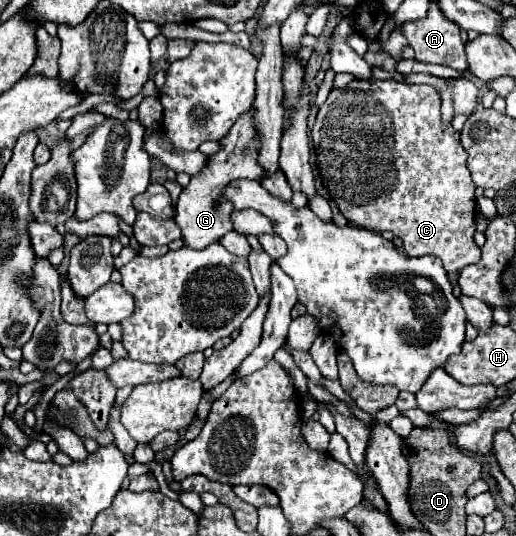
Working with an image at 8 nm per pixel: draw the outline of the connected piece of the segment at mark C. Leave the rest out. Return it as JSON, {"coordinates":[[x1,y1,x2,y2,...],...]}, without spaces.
{"coordinates":[[353,80,349,82,345,88,337,88,331,90,327,100,319,106,317,118,315,118,315,126,311,130,311,138,315,144,315,152,317,152,317,168,321,174,321,182,327,188,329,196,335,200,337,208,341,210,341,214,359,228,371,230,371,232,383,232,389,230,395,236,399,236,403,240,403,248,409,256,425,256,425,254,433,254,443,262,443,268,447,272,461,272,465,266,469,264,477,264,481,260,481,248,475,244,473,234,475,234,475,218,477,218,477,204,475,204,475,184,469,176,469,168,467,168,467,154,461,148,459,142,459,132,453,130,451,124,445,124,441,120,441,98,437,94,437,90,433,86,427,84,407,84,400,83,397,80]]}

